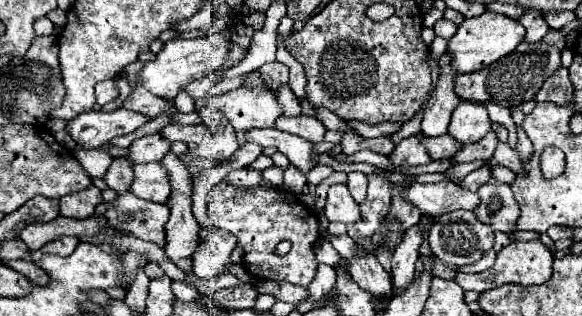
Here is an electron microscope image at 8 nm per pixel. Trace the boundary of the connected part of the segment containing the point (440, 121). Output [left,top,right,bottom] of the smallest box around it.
[421,56,461,136]

